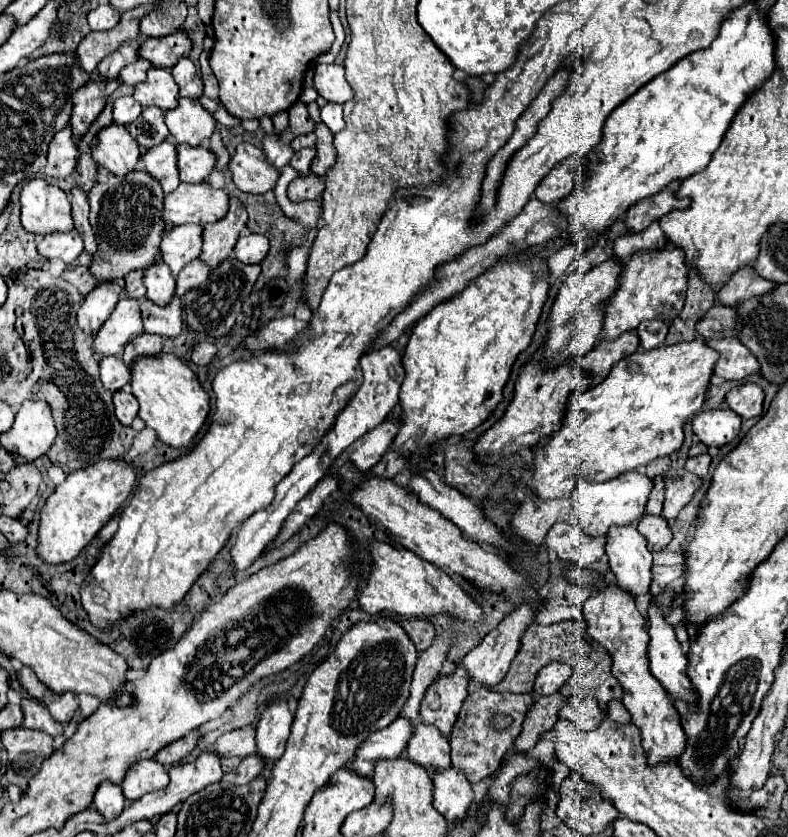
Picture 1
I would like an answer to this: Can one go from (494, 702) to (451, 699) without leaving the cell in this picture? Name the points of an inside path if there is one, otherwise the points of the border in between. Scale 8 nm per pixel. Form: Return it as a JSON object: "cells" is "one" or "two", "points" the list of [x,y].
{"cells":"two","points":[[449,740],[450,735],[454,730],[454,725],[456,724],[458,713],[460,712],[463,702],[466,700],[466,697],[469,695],[471,689]]}

